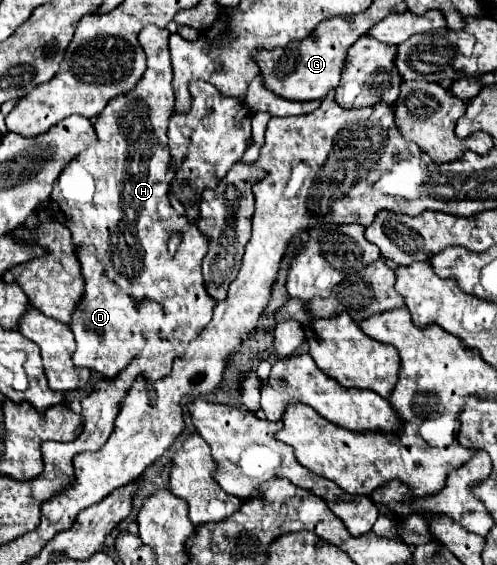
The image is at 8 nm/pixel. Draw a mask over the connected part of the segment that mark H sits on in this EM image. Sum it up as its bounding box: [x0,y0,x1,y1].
[51,25,215,357]

